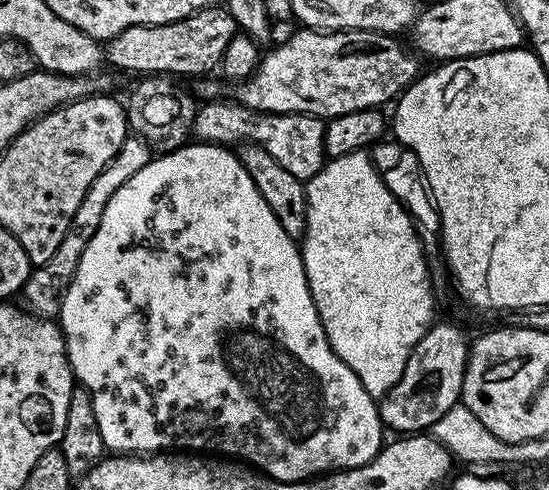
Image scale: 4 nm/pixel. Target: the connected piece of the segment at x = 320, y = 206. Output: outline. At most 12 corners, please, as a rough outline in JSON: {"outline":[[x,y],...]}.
{"outline":[[364,150],[306,183],[300,255],[379,400],[433,326],[428,259]]}

